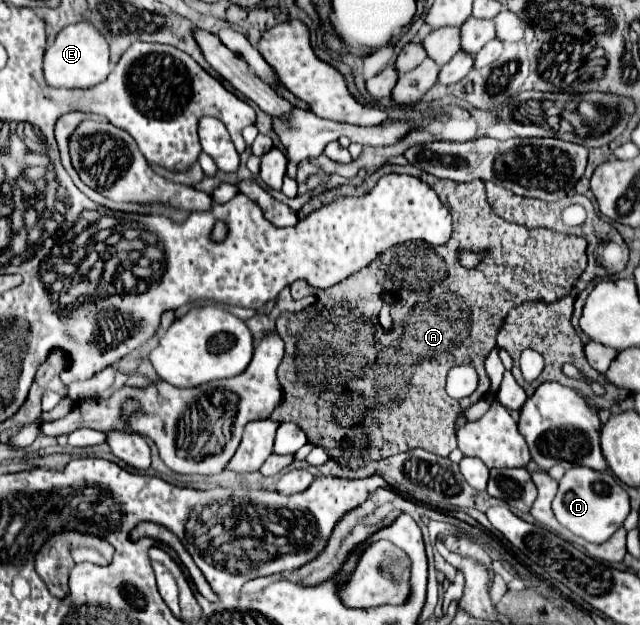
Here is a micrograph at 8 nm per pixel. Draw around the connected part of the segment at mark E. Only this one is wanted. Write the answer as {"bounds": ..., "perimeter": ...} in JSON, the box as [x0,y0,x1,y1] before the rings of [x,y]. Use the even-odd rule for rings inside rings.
{"bounds":[43,23,114,89],"perimeter":[[[75,23],[65,27],[55,41],[45,49],[43,59],[43,75],[47,85],[65,87],[65,89],[89,89],[99,85],[109,77],[114,69],[111,61],[111,49],[107,47],[105,37],[91,23]],[[110,50],[110,57],[109,57]]]}

